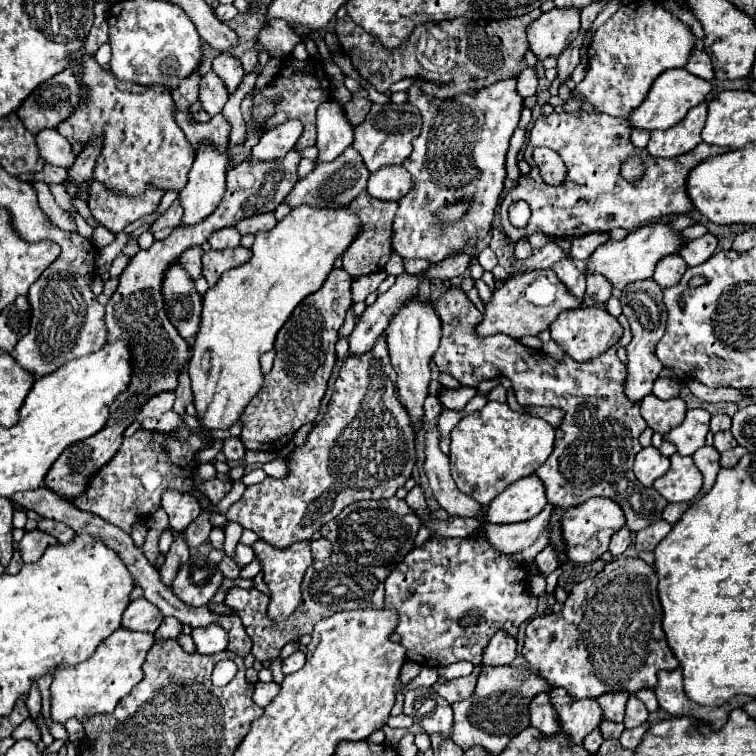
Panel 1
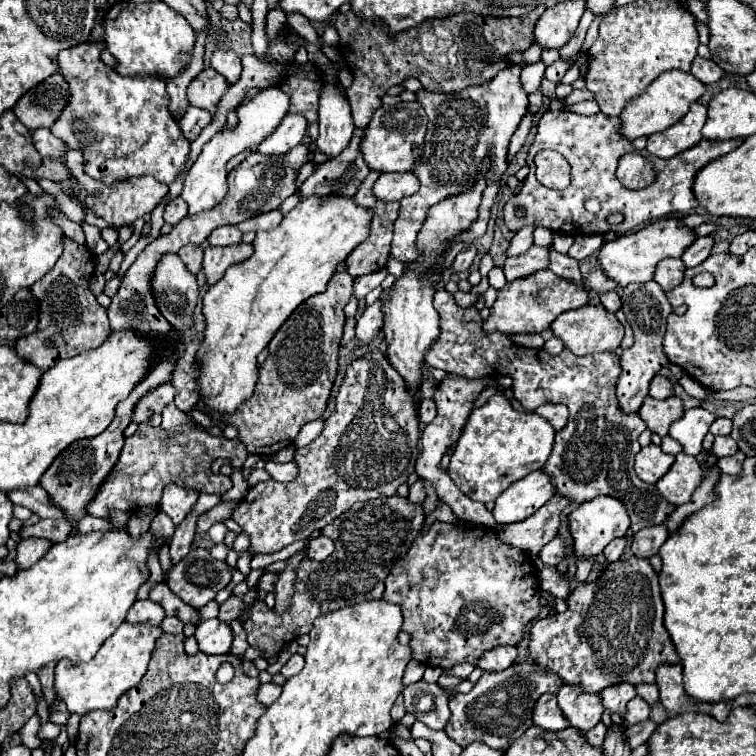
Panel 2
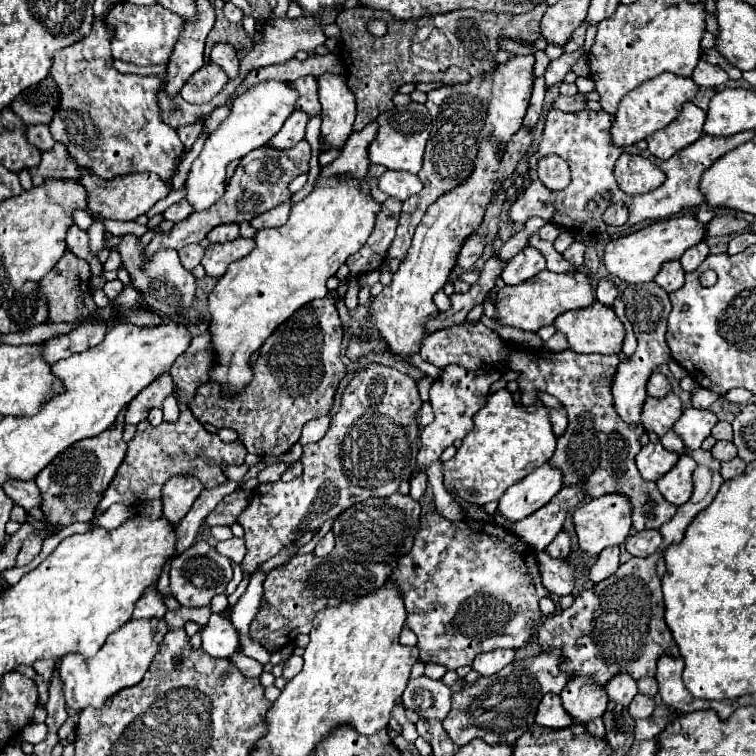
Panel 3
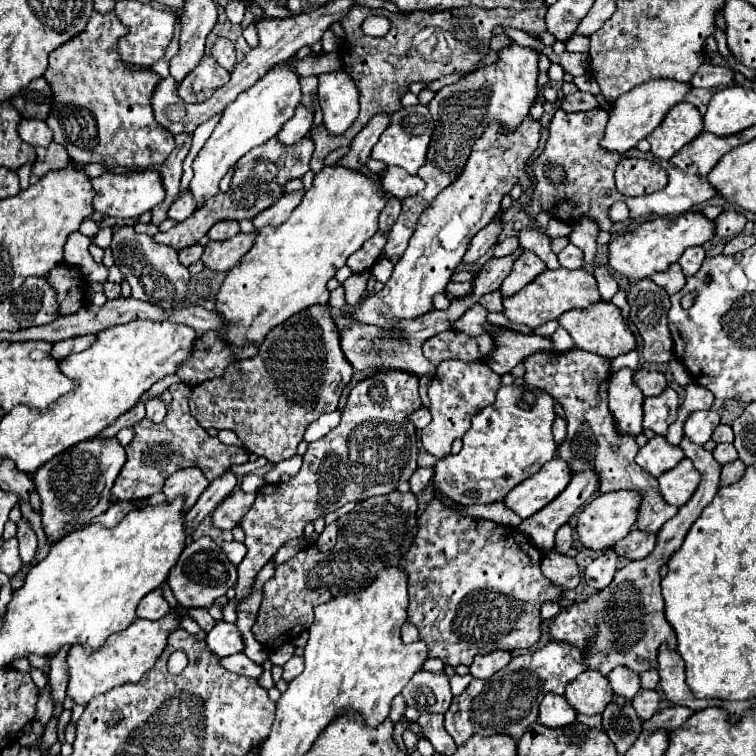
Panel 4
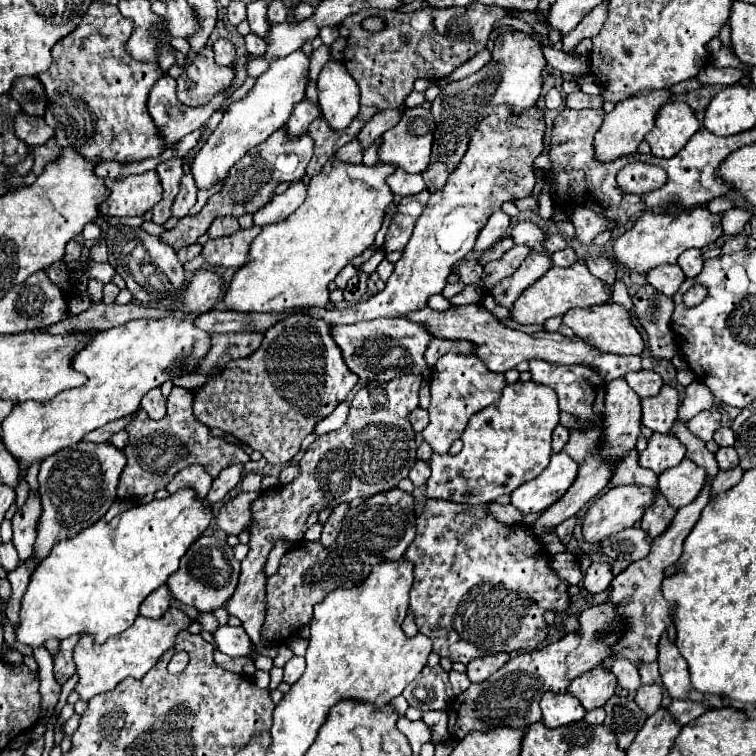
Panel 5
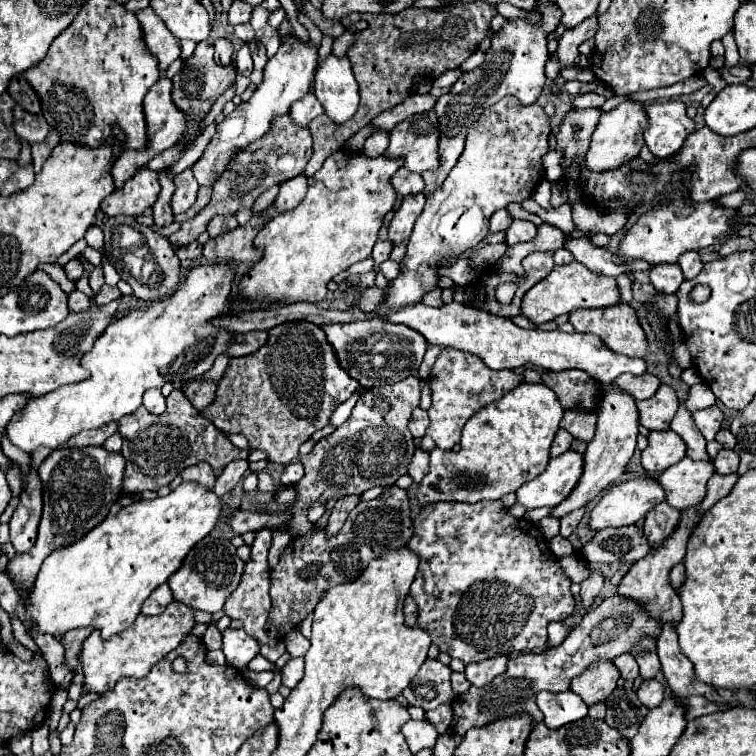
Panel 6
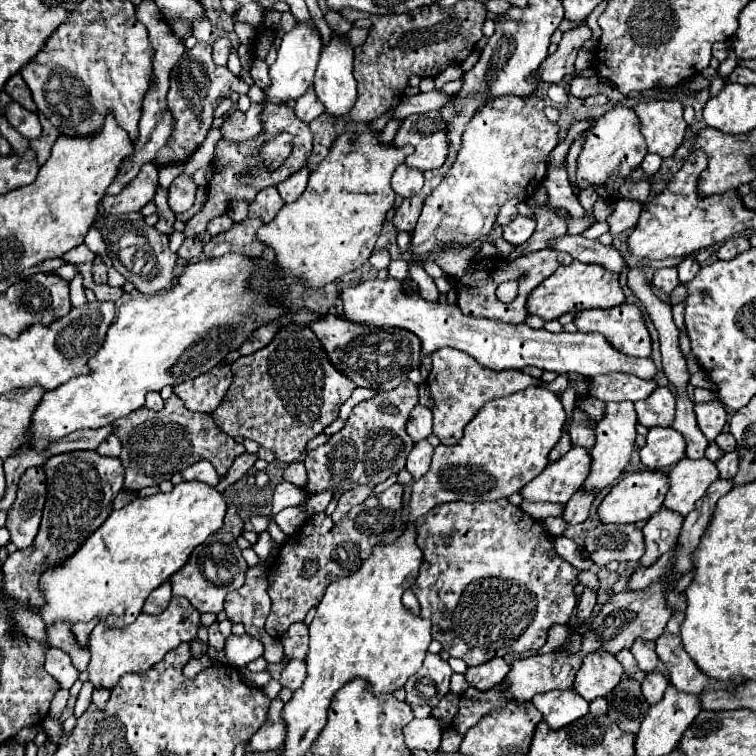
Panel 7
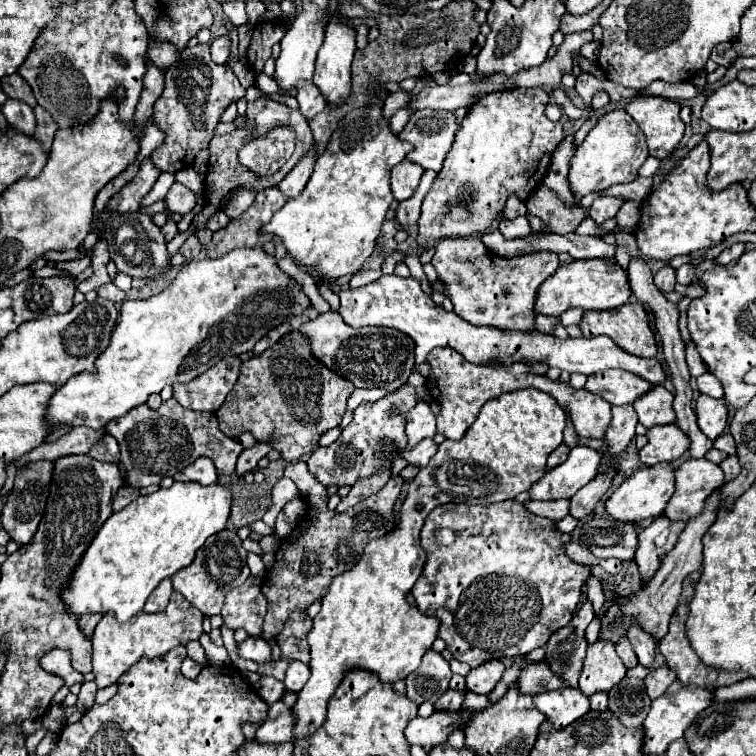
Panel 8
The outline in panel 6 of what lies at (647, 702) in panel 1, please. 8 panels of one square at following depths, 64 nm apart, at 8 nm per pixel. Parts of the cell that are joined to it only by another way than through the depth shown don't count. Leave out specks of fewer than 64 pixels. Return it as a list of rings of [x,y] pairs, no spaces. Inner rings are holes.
[[[640,652],[640,656],[636,656],[636,662],[640,666],[640,676],[644,680],[652,680],[658,676],[660,672],[660,660],[656,656],[656,652],[648,654],[648,652]]]

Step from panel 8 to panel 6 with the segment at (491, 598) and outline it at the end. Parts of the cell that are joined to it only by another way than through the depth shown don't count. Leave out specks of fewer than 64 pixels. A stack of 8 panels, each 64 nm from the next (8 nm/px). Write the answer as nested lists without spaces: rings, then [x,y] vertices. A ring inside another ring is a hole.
[[[432,502],[414,520],[414,536],[408,548],[420,558],[420,568],[410,588],[418,606],[418,626],[426,630],[440,652],[460,658],[464,664],[494,658],[498,654],[542,650],[548,640],[548,622],[564,620],[574,610],[570,580],[556,564],[540,528],[528,520],[516,520],[496,502]]]

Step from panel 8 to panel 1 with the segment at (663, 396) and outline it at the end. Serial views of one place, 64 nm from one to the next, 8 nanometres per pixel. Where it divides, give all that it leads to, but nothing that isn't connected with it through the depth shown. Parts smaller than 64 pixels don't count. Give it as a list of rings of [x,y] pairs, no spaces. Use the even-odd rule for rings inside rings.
[[[648,394],[646,398],[642,398],[640,410],[648,426],[662,436],[666,436],[674,426],[678,426],[686,418],[686,402],[682,398],[660,400],[658,396]]]

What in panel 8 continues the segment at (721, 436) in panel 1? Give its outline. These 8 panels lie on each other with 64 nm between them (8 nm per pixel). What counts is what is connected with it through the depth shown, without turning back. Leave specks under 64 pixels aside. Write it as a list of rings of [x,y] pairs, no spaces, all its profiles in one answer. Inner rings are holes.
[[[728,456],[726,460],[722,460],[720,462],[720,468],[722,468],[724,476],[726,476],[726,482],[732,480],[732,478],[736,478],[740,474],[740,464],[738,464],[738,458],[736,456]]]

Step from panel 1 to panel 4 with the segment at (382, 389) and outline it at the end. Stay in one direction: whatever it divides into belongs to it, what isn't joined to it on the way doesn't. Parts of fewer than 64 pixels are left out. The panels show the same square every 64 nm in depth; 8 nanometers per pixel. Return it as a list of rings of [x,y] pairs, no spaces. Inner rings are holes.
[[[374,372],[348,394],[340,424],[324,438],[308,444],[300,472],[286,484],[264,484],[240,526],[246,532],[248,554],[238,566],[236,598],[244,598],[264,564],[292,538],[300,538],[308,522],[324,518],[348,502],[394,492],[400,480],[410,480],[418,468],[418,436],[410,414],[422,408],[418,378],[408,372]]]

